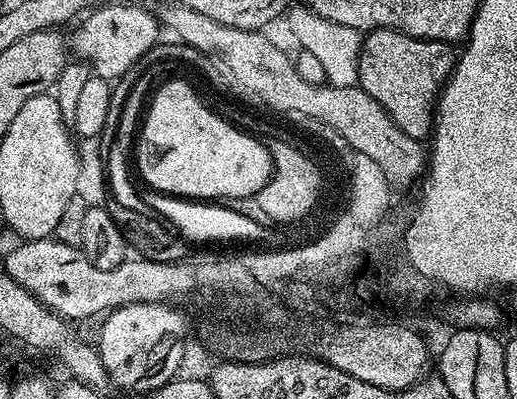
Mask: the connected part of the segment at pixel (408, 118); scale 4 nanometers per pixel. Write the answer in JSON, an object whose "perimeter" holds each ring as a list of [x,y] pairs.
{"perimeter":[[[373,28],[363,37],[360,45],[360,61],[358,62],[358,74],[360,75],[359,87],[374,102],[378,102],[390,114],[390,118],[410,138],[424,142],[433,135],[434,113],[440,94],[448,77],[452,75],[452,69],[456,67],[457,53],[452,53],[453,45],[446,40],[423,40],[407,36],[401,32],[395,32],[392,28]]]}

